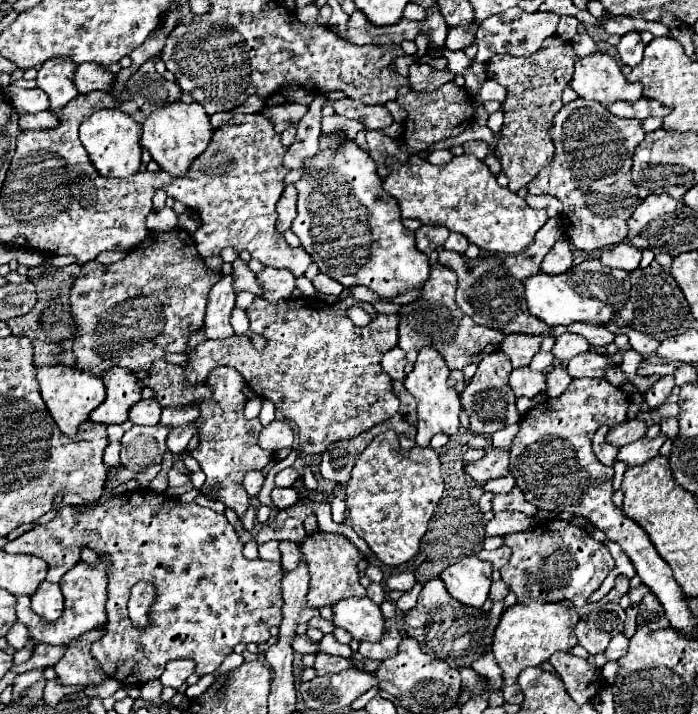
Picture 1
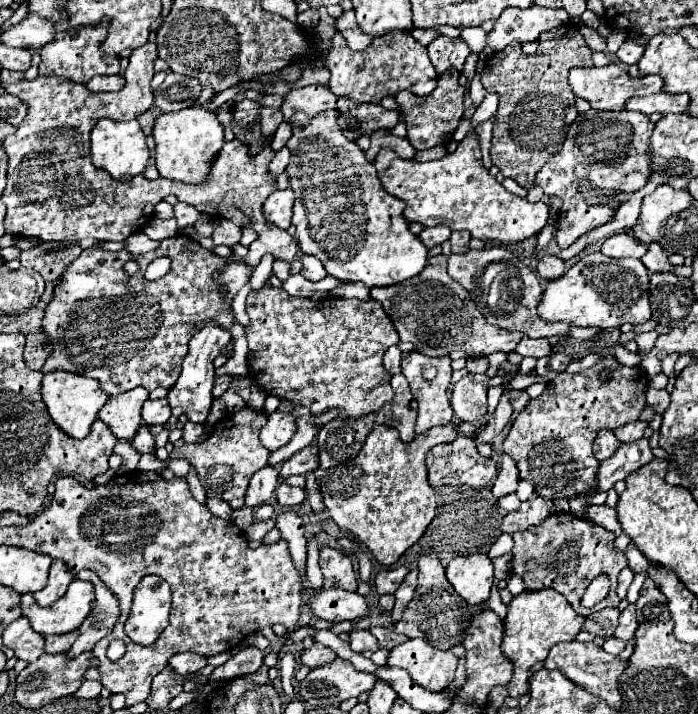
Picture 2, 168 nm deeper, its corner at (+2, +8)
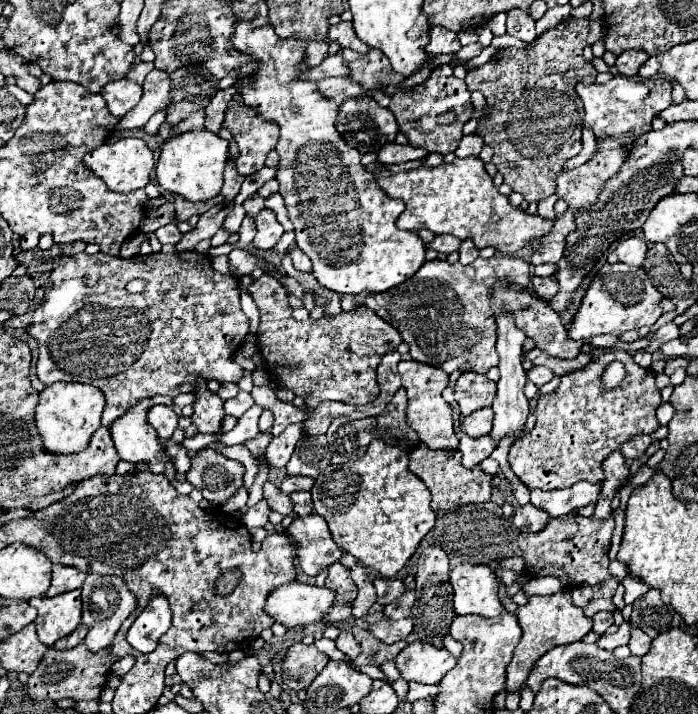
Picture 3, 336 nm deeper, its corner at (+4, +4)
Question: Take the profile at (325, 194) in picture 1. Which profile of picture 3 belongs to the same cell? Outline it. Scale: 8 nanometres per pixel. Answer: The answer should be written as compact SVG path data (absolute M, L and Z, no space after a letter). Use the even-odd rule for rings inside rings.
M238 22L232 34L232 44L236 46L236 50L256 58L260 66L244 78L226 76L218 82L218 88L223 90L233 85L239 86L246 106L256 108L262 114L262 118L278 124L280 138L276 150L280 154L280 164L276 180L280 182L280 194L286 202L288 218L294 224L296 246L312 260L312 274L316 276L316 280L338 294L376 294L386 292L392 286L398 286L410 276L414 276L424 264L426 246L416 232L396 228L394 222L404 210L404 202L388 198L382 192L374 176L360 164L360 152L356 148L350 148L336 132L334 120L338 116L338 106L320 96L320 92L316 92L314 82L296 80L296 76L306 70L306 66L302 66L306 42L296 38L282 40L280 36L276 36L270 22L262 28L252 28L252 24L248 22Z

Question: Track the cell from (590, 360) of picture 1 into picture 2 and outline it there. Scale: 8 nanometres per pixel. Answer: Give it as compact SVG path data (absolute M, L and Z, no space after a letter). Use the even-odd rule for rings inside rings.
M556 352L554 356L550 356L550 358L548 358L548 368L556 370L556 372L564 372L564 370L566 370L566 366L568 366L572 360L574 360L574 358L572 358L572 356L568 356L566 352Z

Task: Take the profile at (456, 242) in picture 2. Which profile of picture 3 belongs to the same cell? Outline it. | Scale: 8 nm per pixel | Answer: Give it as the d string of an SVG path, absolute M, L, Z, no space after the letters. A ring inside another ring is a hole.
M462 240L462 244L460 244L460 264L472 264L476 258L478 258L478 248L474 246L474 242L472 240Z

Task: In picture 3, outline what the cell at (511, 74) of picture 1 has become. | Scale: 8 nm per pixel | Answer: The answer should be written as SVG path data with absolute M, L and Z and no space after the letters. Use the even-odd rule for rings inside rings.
M566 18L556 28L542 32L534 48L498 50L490 58L490 62L466 74L466 80L464 80L466 86L470 90L480 90L486 98L486 104L490 104L488 122L484 126L482 138L494 150L492 162L496 164L498 172L504 176L504 182L514 192L520 192L526 202L540 202L542 198L548 198L550 194L554 194L556 172L562 170L566 160L570 160L582 150L580 136L582 136L584 108L582 108L582 100L576 96L574 86L578 82L592 84L598 74L592 62L586 62L582 56L582 50L586 46L586 36L588 36L588 20Z

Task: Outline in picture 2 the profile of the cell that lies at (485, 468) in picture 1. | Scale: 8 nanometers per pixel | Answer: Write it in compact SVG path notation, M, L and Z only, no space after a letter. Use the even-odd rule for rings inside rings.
M458 436L452 444L438 444L430 448L426 454L426 468L428 468L428 482L434 490L440 486L462 486L462 484L484 488L498 474L496 462L492 458L482 458L476 450L474 438L470 436Z

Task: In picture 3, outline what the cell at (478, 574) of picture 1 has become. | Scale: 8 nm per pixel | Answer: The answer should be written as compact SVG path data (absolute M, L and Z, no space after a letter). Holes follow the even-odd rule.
M460 564L450 570L456 614L496 616L502 612L498 582L486 564Z

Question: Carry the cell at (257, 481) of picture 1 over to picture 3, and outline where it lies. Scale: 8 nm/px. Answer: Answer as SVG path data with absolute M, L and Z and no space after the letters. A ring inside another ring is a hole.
M262 498L256 506L248 508L248 512L242 516L242 522L246 524L246 528L256 528L256 526L264 526L268 522L268 514L270 514L270 508L268 508L268 502Z

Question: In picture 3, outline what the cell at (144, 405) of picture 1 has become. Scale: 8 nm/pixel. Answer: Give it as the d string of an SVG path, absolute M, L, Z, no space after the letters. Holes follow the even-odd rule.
M154 406L148 412L148 422L154 426L160 440L168 440L172 436L172 432L176 430L178 416L172 406Z

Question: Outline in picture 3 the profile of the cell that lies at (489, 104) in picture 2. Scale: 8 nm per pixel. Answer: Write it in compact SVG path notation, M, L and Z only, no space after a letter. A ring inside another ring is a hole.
M474 156L456 158L436 168L422 166L400 174L392 174L380 162L372 162L366 168L374 174L378 186L388 196L398 196L400 200L404 200L406 210L396 220L396 226L400 230L428 228L434 234L452 234L460 240L470 236L476 248L494 246L504 254L514 254L534 236L548 234L554 224L554 220L542 218L538 214L526 214L524 210L512 206L508 196L500 194L492 184L492 178L484 170L484 162Z

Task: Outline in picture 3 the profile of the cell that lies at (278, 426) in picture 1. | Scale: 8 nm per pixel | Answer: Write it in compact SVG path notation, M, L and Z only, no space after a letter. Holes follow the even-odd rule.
M292 424L282 434L274 436L272 442L266 448L268 464L270 466L286 466L290 456L292 456L292 452L294 452L296 442L300 440L300 436L302 436L302 428L298 424Z

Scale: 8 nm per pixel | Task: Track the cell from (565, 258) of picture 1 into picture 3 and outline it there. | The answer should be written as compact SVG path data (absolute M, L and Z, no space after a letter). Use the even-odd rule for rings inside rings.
M554 274L552 276L532 276L530 282L532 282L536 296L540 296L544 300L550 300L558 292L558 280Z

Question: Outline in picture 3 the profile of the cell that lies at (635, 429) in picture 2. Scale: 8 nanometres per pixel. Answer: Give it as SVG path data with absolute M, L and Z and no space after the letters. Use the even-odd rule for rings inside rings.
M648 434L632 436L632 438L628 438L628 440L620 446L620 452L622 452L626 458L640 458L640 456L646 452L646 448L648 448L650 442L652 442L652 438L650 438Z

